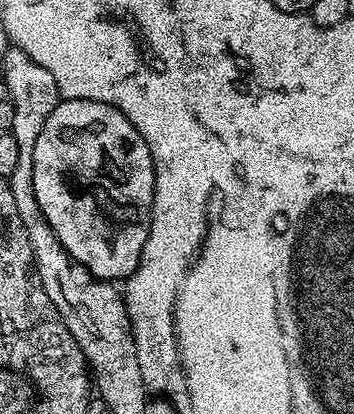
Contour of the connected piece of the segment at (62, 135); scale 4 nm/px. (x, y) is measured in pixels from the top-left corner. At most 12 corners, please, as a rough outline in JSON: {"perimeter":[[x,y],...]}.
{"perimeter":[[67,98],[35,142],[35,200],[100,280],[135,272],[153,157],[106,102]]}

